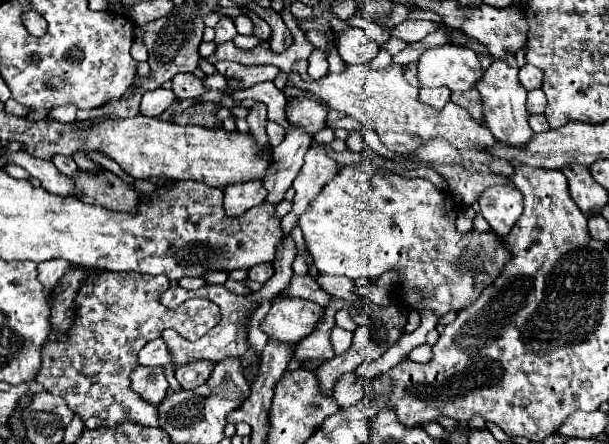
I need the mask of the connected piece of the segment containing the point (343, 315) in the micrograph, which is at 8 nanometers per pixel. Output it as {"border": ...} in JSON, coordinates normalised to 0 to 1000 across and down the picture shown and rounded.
{"border":[[[570,694],[555,700],[550,709],[550,721],[555,734],[575,748],[581,748],[586,739],[586,732],[575,716],[573,698]]]}

